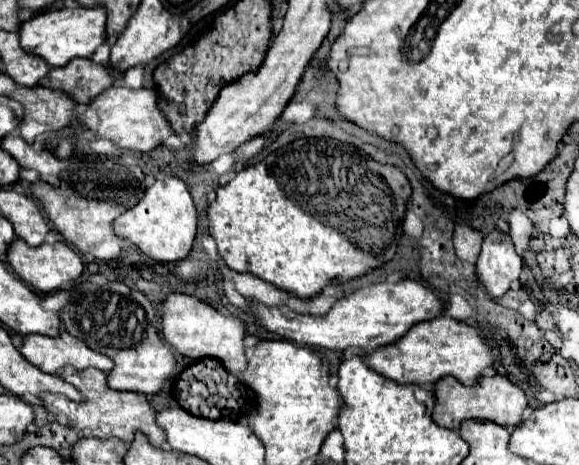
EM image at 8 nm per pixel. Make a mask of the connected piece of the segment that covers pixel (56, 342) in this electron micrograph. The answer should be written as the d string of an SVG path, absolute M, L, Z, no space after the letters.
M61 332L61 336L23 336L19 352L25 360L29 360L33 366L37 366L41 372L57 374L65 364L71 364L75 368L99 368L103 372L109 372L113 368L113 362L93 352L89 346L85 346L81 340L73 338L67 332Z

